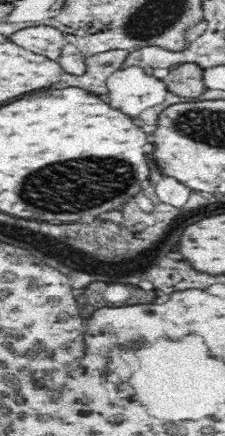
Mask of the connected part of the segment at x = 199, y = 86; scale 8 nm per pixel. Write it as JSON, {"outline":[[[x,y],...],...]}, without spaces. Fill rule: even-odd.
{"outline":[[[193,62],[172,67],[162,80],[167,84],[169,92],[187,100],[201,99],[207,89],[203,83],[203,69]]]}

